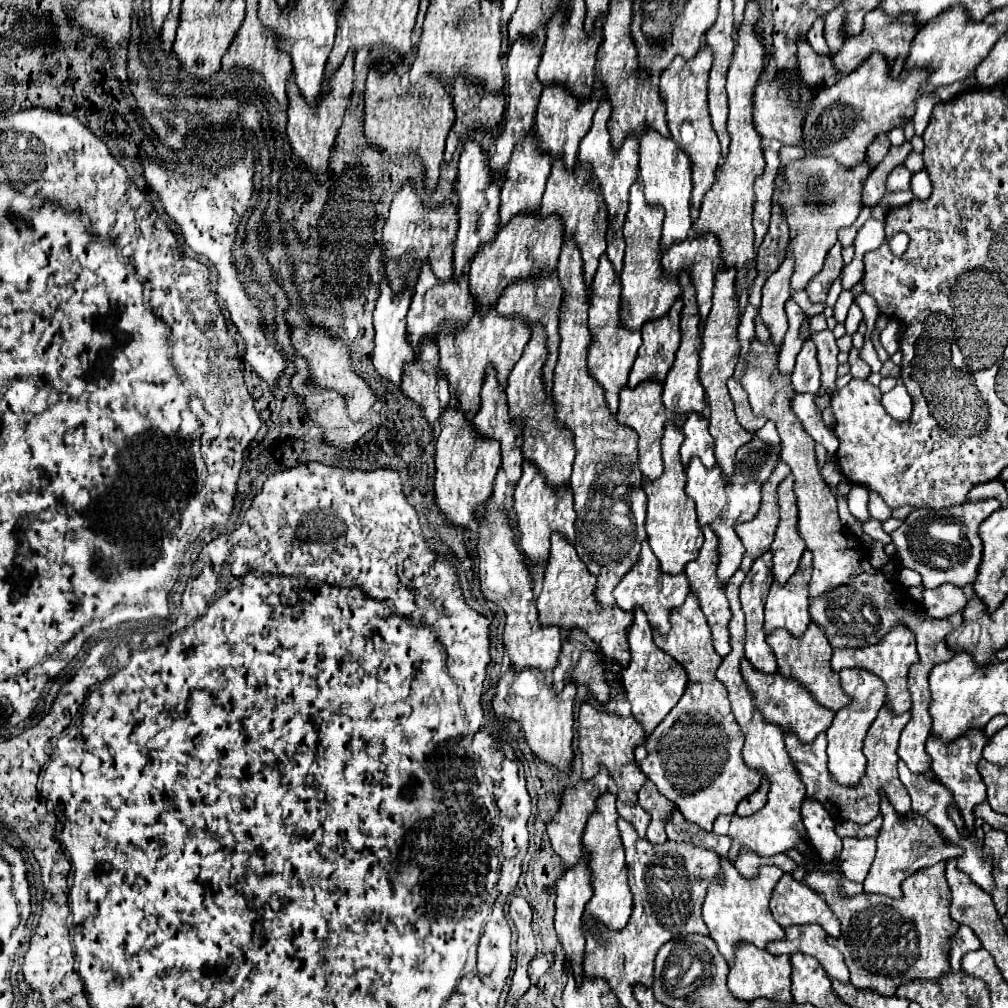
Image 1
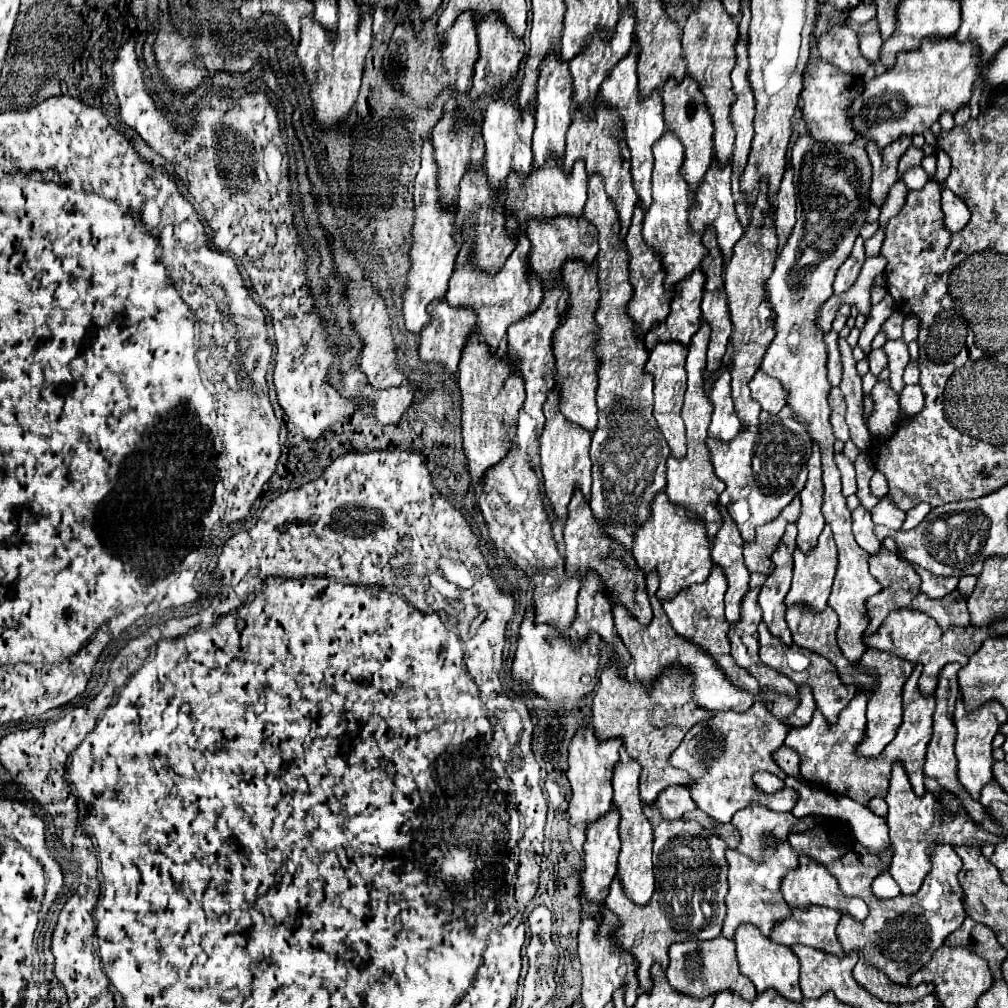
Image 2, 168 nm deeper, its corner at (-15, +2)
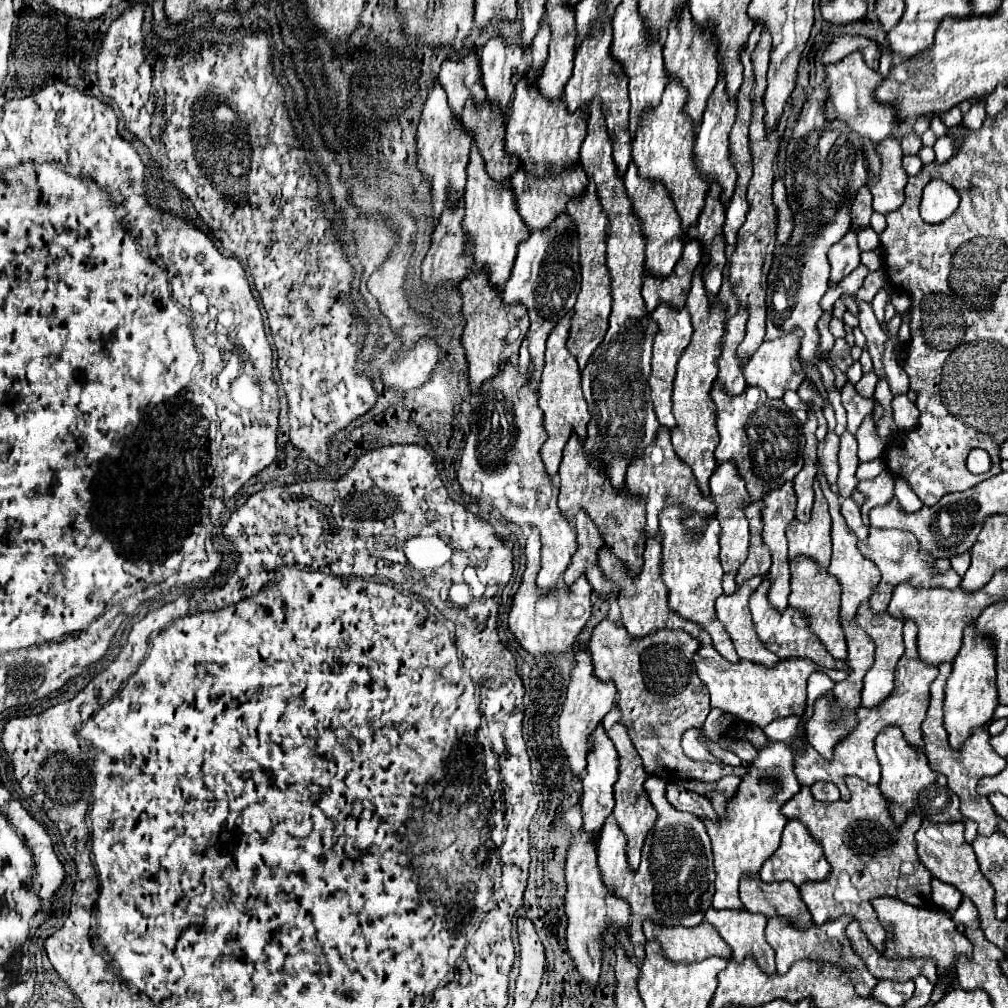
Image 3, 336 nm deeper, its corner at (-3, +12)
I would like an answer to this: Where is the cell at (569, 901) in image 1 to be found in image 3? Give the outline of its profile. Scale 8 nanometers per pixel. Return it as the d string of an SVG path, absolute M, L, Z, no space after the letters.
M603 726L595 732L595 750L587 758L587 770L583 776L583 800L581 800L581 812L583 812L583 830L591 834L601 834L605 820L613 812L613 784L617 778L617 754L611 746L611 740L607 738Z

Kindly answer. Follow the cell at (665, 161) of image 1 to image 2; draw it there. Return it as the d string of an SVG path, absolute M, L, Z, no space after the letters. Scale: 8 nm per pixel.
M685 76L679 84L675 80L667 80L663 86L663 102L665 102L665 124L671 132L679 136L679 140L685 146L685 164L683 164L683 176L691 190L699 186L703 180L703 172L707 172L711 158L713 158L713 144L711 144L711 114L707 112L707 106L703 104L703 92L699 92L699 84L691 80L691 76Z

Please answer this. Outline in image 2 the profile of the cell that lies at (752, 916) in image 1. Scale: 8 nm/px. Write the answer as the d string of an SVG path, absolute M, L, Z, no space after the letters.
M785 840L783 844L779 844L779 848L775 848L775 852L767 852L767 856L763 856L761 862L755 862L749 856L743 856L739 850L727 850L725 854L729 862L729 894L725 898L727 916L725 916L721 934L731 940L739 924L751 922L761 930L761 934L769 936L773 926L791 914L779 886L781 886L781 878L789 870L797 868L797 852Z

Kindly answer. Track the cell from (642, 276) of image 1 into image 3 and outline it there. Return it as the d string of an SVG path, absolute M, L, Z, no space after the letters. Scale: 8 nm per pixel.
M669 82L659 106L655 110L647 110L643 114L643 126L639 126L639 134L633 142L633 162L637 164L639 178L659 182L669 192L675 210L681 218L681 228L687 232L691 226L697 224L697 216L705 202L707 186L695 178L695 170L691 170L691 142L695 140L693 124L683 114L683 104L687 100L687 92L679 86L679 82Z

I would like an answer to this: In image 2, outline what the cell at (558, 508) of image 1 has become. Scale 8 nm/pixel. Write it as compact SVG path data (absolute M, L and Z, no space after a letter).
M549 392L547 402L543 404L545 412L545 426L541 434L541 470L545 480L545 496L553 502L555 514L565 520L567 504L571 502L575 486L581 488L583 496L589 498L591 490L591 460L589 460L589 444L591 432L579 428L577 424L567 424L565 416L559 412L559 392Z

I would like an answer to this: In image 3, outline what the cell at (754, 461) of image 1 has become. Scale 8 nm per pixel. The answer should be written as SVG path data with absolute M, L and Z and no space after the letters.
M713 386L711 400L717 408L719 446L715 448L715 462L733 462L739 476L745 480L749 502L761 500L767 492L791 482L803 466L803 424L783 404L771 400L763 390L749 386L739 398L723 398L723 390Z

